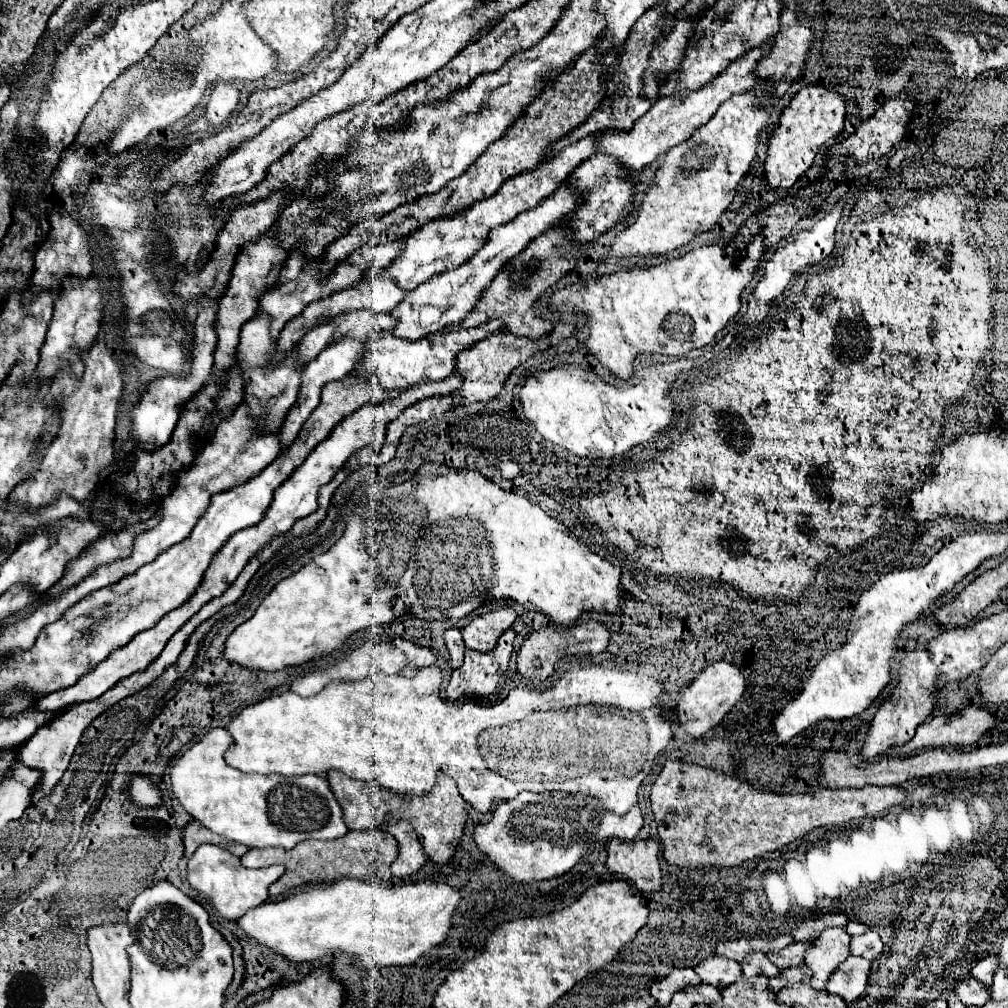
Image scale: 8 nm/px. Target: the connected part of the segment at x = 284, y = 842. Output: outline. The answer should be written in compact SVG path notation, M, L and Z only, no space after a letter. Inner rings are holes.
M214 728L206 732L196 744L192 744L172 766L170 780L172 792L184 810L198 820L202 826L212 830L214 834L224 836L230 842L244 844L248 848L294 848L298 842L308 838L332 840L340 838L348 832L344 824L344 814L328 788L324 776L304 774L304 776L280 776L280 774L244 774L224 764L224 752L230 746L230 736L226 736L224 728ZM282 780L290 780L290 784L298 784L304 792L314 792L314 796L322 796L322 804L326 804L326 812L322 814L322 828L314 828L306 832L300 824L302 820L294 820L288 808L278 808L278 784Z

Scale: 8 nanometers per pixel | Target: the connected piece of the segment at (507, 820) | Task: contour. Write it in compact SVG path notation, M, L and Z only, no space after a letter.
M520 792L506 806L498 808L490 822L478 824L474 830L474 842L490 856L504 874L518 882L550 880L572 870L590 842L606 842L618 838L630 842L642 828L642 814L638 806L632 806L624 816L604 810L600 800L572 792Z

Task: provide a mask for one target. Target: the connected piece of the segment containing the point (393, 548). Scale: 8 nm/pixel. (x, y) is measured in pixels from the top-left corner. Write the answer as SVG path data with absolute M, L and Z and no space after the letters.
M426 462L420 468L420 478L418 484L412 486L410 490L400 490L394 488L394 492L390 494L390 498L384 504L386 508L378 508L378 512L374 512L370 516L370 524L364 516L354 516L342 538L324 554L316 556L314 560L310 560L304 568L300 568L296 574L284 578L282 582L278 582L272 592L262 600L262 604L258 606L258 610L254 612L254 616L246 622L242 622L226 640L226 650L224 650L224 658L228 662L236 662L248 670L284 670L288 666L298 666L304 664L316 656L324 656L328 652L332 652L334 648L338 648L352 632L356 630L364 630L376 624L388 624L388 622L396 622L402 620L406 616L416 616L422 620L460 620L466 614L470 614L472 610L484 606L486 602L492 600L502 600L502 598L512 598L518 604L522 604L526 610L532 612L540 612L546 614L554 624L572 624L584 610L606 610L606 612L618 612L618 604L620 604L620 568L610 564L608 560L602 560L596 552L592 552L582 540L578 540L562 522L558 522L556 518L552 518L550 514L546 514L540 506L532 504L528 498L512 494L502 490L498 484L490 482L488 478L484 478L480 472L476 470L450 470L446 464L434 464L434 462Z

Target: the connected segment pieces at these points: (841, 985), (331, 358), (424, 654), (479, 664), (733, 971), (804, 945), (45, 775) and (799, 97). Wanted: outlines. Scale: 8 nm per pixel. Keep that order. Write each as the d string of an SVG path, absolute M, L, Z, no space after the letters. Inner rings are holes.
M848 956L846 962L842 962L830 976L826 990L830 994L844 996L846 1002L854 1002L864 994L866 980L870 974L872 962L860 956Z
M342 336L338 338L336 342L330 342L318 356L316 360L312 360L310 364L306 364L306 372L302 376L302 384L300 384L300 394L298 394L298 400L296 404L290 408L290 412L286 414L286 440L282 440L284 448L286 444L290 444L290 440L294 440L294 436L298 436L302 424L308 420L310 412L318 406L318 400L320 400L320 390L326 382L332 382L332 380L340 380L342 376L348 376L350 372L356 370L358 362L362 360L366 352L366 342L362 340L356 340L352 336Z
M406 642L404 646L400 646L400 650L408 656L408 666L402 670L404 676L414 676L418 668L430 666L430 664L434 664L434 660L436 660L434 654L432 654L428 648L416 646L416 644L412 644L412 642Z
M506 630L492 652L480 654L476 650L466 650L464 664L452 672L452 680L446 688L450 702L462 696L488 696L498 687L500 676L506 672L508 660L512 656L514 632Z
M710 956L708 960L702 960L694 970L704 984L714 984L718 990L730 986L742 976L740 964L724 956Z
M794 942L794 944L790 944L790 948L784 948L780 952L770 952L768 958L780 970L786 970L786 968L792 968L792 966L802 966L804 964L804 954L810 946L812 946L810 942Z
M360 452L354 454L346 464L344 464L344 468L338 470L338 476L334 476L334 480L332 480L328 486L322 486L322 488L320 488L320 496L318 496L320 508L318 508L314 514L310 514L306 520L298 520L298 524L294 524L294 528L292 528L286 536L280 536L278 540L272 540L272 542L270 542L270 548L266 548L266 552L262 552L262 556L256 556L254 560L250 560L250 564L246 564L246 568L242 570L242 576L238 576L238 580L230 586L230 592L226 592L226 596L220 596L218 600L210 600L210 604L206 604L206 608L202 608L202 612L198 612L198 616L192 616L192 618L186 622L186 626L182 628L182 632L176 632L176 634L170 638L170 642L168 642L166 648L162 650L162 656L158 656L158 660L154 660L154 664L150 664L150 668L146 668L144 672L138 672L138 674L134 674L134 676L122 678L122 680L120 680L118 684L114 684L108 692L104 692L104 696L98 696L98 700L70 704L64 712L56 714L52 720L48 720L46 724L42 724L42 728L38 728L38 732L36 732L32 738L28 738L28 740L18 748L18 752L16 752L16 754L18 754L18 756L16 756L16 762L18 762L18 764L24 764L24 766L28 766L28 768L34 768L34 770L38 770L38 772L42 772L42 780L34 786L34 792L32 792L32 804L38 802L42 796L46 796L46 794L56 786L56 782L62 778L62 774L66 772L68 762L70 762L70 758L72 758L72 754L74 754L74 748L76 748L76 744L80 742L80 736L82 736L84 728L90 724L90 720L94 720L94 716L102 714L106 708L114 706L118 700L122 700L122 698L126 698L126 696L138 692L140 688L144 688L144 686L148 686L152 680L156 680L170 664L176 662L176 658L180 656L180 652L182 652L182 648L184 648L188 636L194 632L194 628L196 628L200 622L204 622L206 618L210 618L212 614L216 614L220 608L224 608L224 606L236 602L236 600L242 596L242 592L244 592L248 580L254 576L254 572L260 568L260 564L264 564L264 562L266 562L266 560L268 560L282 544L286 544L292 536L298 536L298 534L302 534L302 532L310 532L312 528L318 526L320 520L324 520L326 510L328 510L328 504L330 504L330 496L334 494L334 490L338 488L338 484L340 484L350 472L358 470L358 466L360 466ZM346 464L350 464L350 466L346 466Z
M810 84L802 88L792 98L792 102L784 108L780 116L780 124L776 126L770 138L768 158L764 164L764 174L768 184L772 188L792 186L812 166L820 146L830 138L836 138L838 134L842 134L844 120L846 120L846 100L838 96L838 92L828 90L820 84Z

